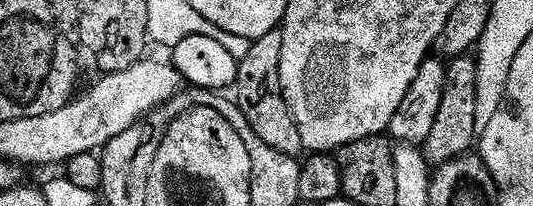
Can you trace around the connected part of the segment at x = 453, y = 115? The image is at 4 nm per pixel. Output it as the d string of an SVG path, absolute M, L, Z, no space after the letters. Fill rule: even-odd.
M470 56L449 59L446 62L444 96L440 100L440 112L436 112L436 120L432 123L432 132L428 132L428 140L420 146L427 164L437 168L452 158L462 157L473 147L470 146L473 142L475 145L479 130L477 61Z

